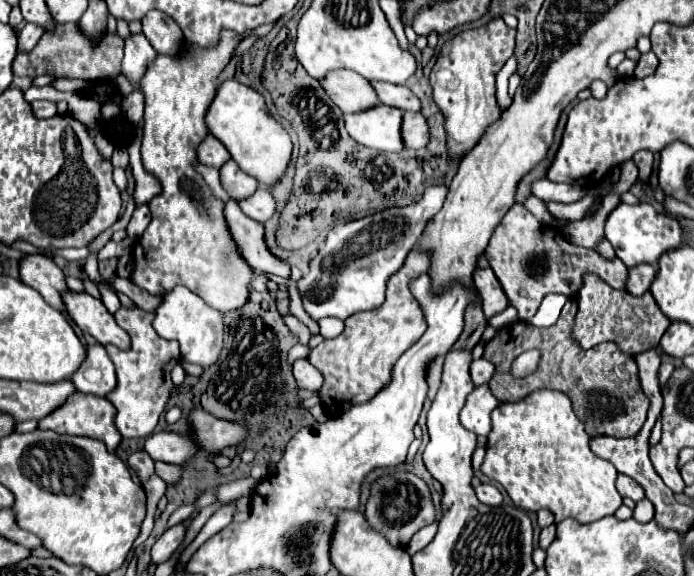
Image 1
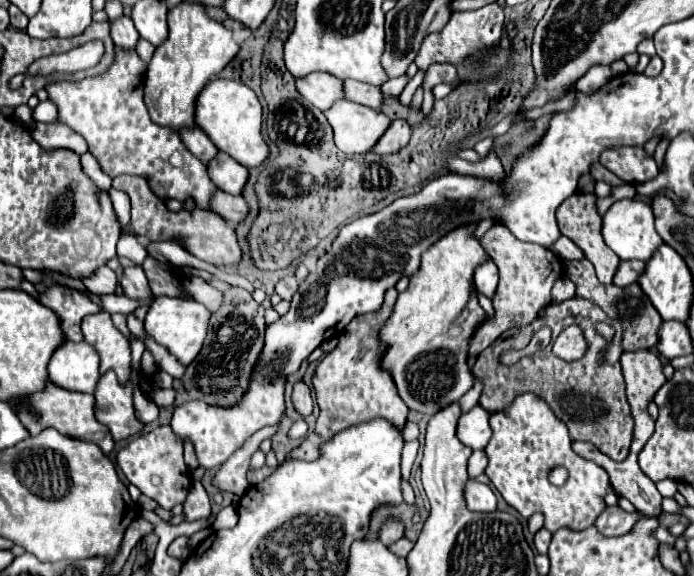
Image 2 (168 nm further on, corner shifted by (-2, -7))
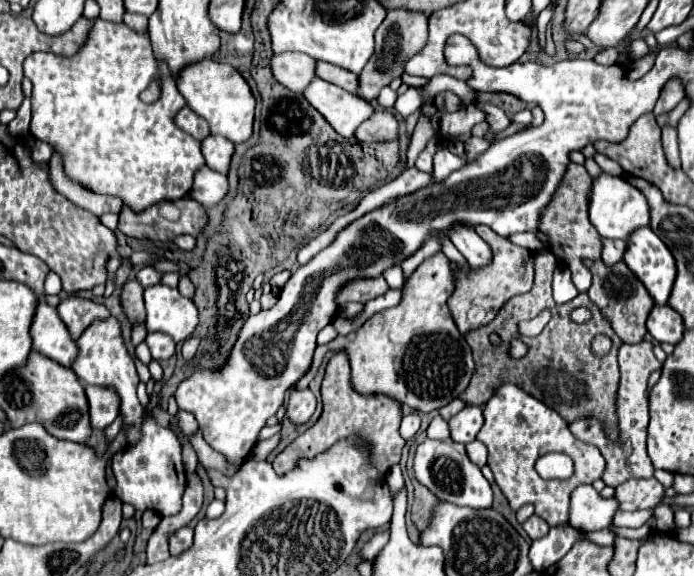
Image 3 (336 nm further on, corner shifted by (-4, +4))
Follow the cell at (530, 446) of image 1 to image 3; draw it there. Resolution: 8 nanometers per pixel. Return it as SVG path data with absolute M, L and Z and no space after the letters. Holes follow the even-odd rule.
M502 383L484 405L484 427L478 433L478 441L488 447L488 467L492 469L494 479L510 507L518 511L522 505L532 503L536 515L542 517L550 527L568 523L568 497L572 489L576 489L580 481L592 483L594 479L602 477L606 465L596 445L576 439L570 433L568 423L556 411L548 409L544 403L536 401L532 395L524 393L512 383ZM552 451L572 457L572 479L542 479L536 473L534 463L538 457Z

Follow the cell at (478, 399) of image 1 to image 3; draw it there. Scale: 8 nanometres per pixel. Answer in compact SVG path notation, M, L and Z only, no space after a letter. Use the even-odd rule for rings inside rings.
M474 405L464 407L458 415L454 415L448 421L452 441L464 443L464 445L474 441L478 431L480 431L480 427L482 427L482 423L484 423L484 417L482 417L482 409L480 407L474 407Z

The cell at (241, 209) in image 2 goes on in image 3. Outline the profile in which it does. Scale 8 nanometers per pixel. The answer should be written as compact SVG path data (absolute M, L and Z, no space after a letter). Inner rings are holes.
M202 165L194 173L194 185L190 189L190 197L204 207L216 205L228 193L226 175Z

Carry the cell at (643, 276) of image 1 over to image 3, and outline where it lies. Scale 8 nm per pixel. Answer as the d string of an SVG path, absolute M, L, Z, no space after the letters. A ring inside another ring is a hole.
M602 237L602 261L606 265L614 265L614 261L622 261L624 255L624 241L618 239L606 239Z

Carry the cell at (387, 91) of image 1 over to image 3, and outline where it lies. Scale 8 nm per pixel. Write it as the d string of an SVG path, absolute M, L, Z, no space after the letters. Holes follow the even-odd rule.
M316 61L316 69L314 69L316 77L328 81L328 83L334 83L350 93L356 91L356 75L354 73L348 73L346 69L340 69L332 63L324 63L324 61Z

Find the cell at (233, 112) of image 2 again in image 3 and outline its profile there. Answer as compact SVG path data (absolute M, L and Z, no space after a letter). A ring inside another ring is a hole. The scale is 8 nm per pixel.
M214 59L186 65L186 69L176 75L176 87L186 99L186 105L208 121L212 135L222 135L232 143L244 143L250 139L256 99L244 77L232 65L218 63Z

